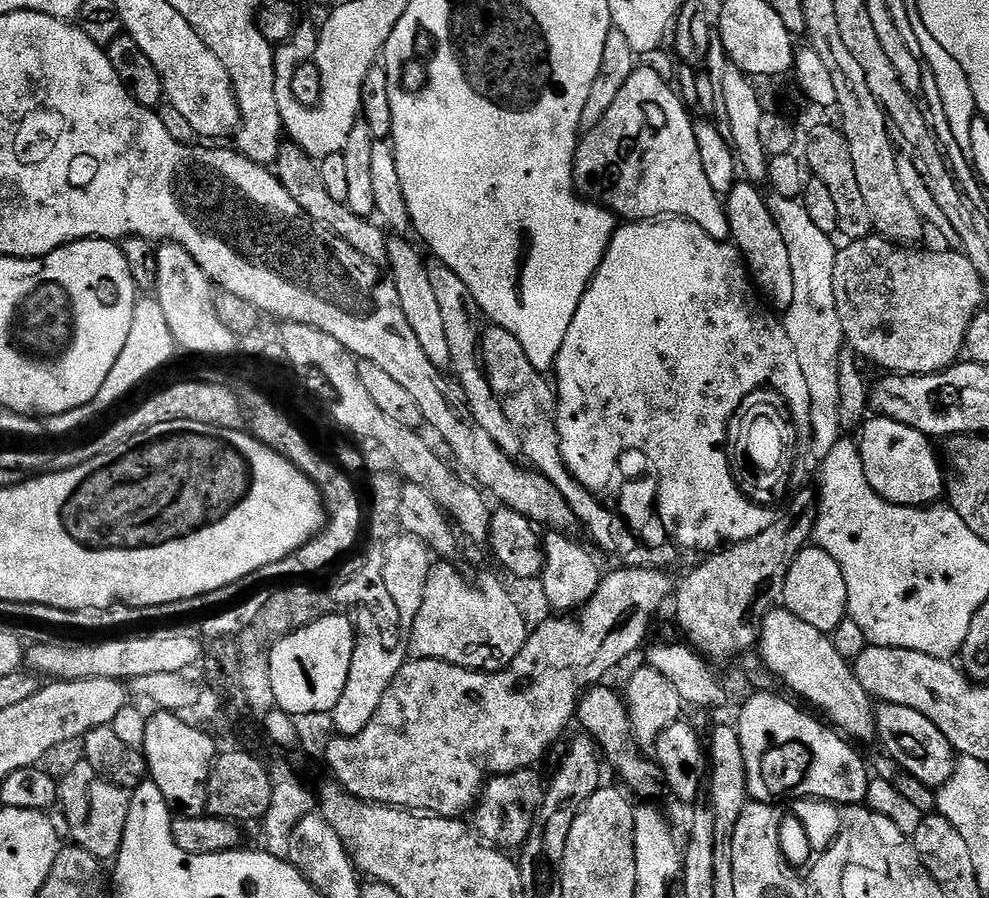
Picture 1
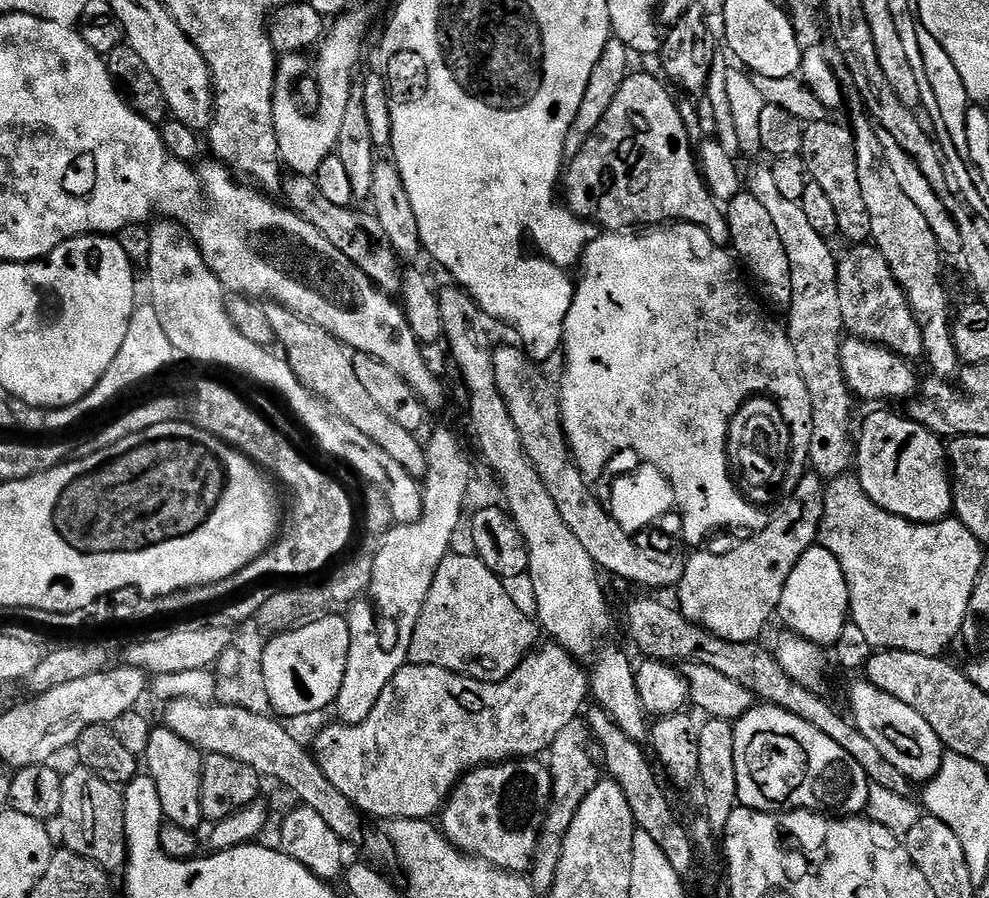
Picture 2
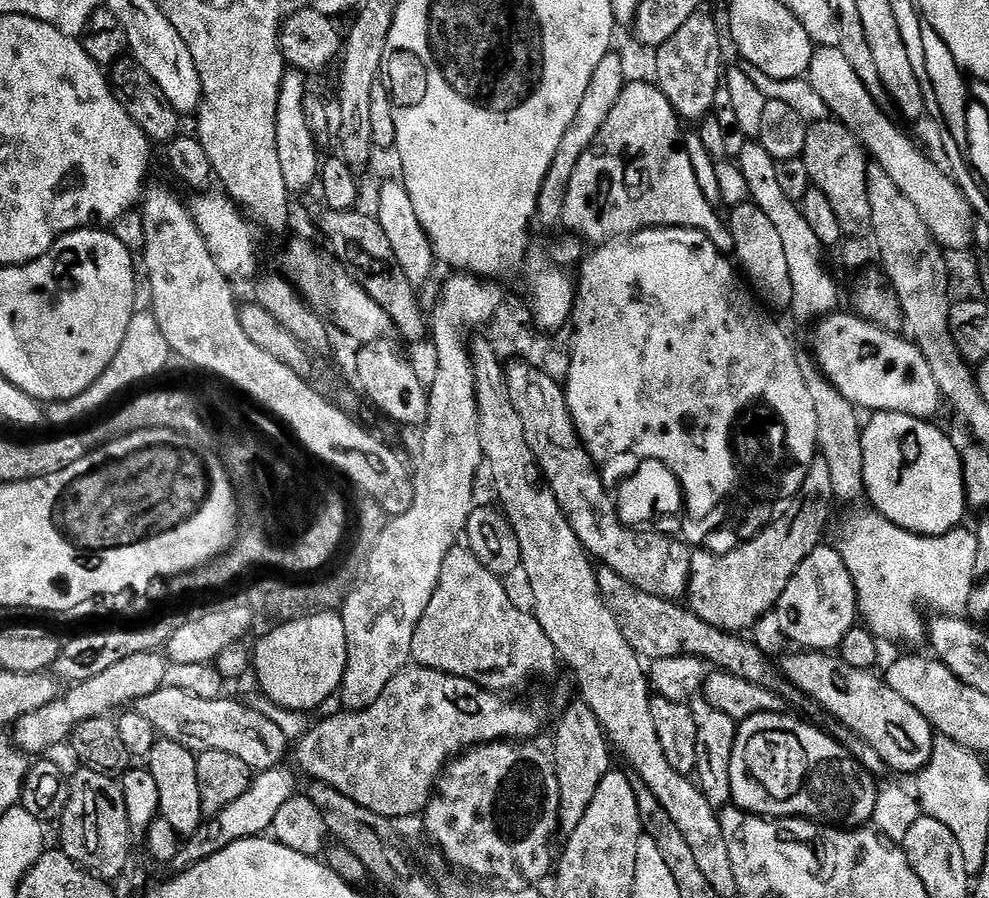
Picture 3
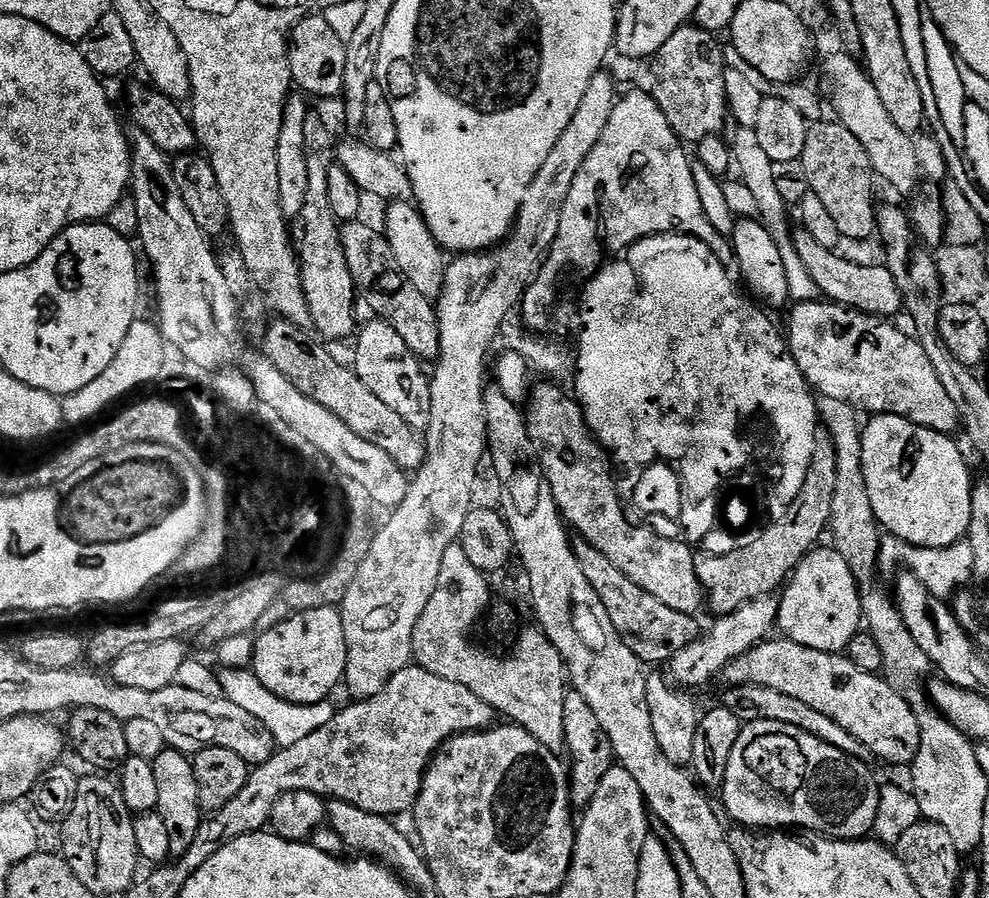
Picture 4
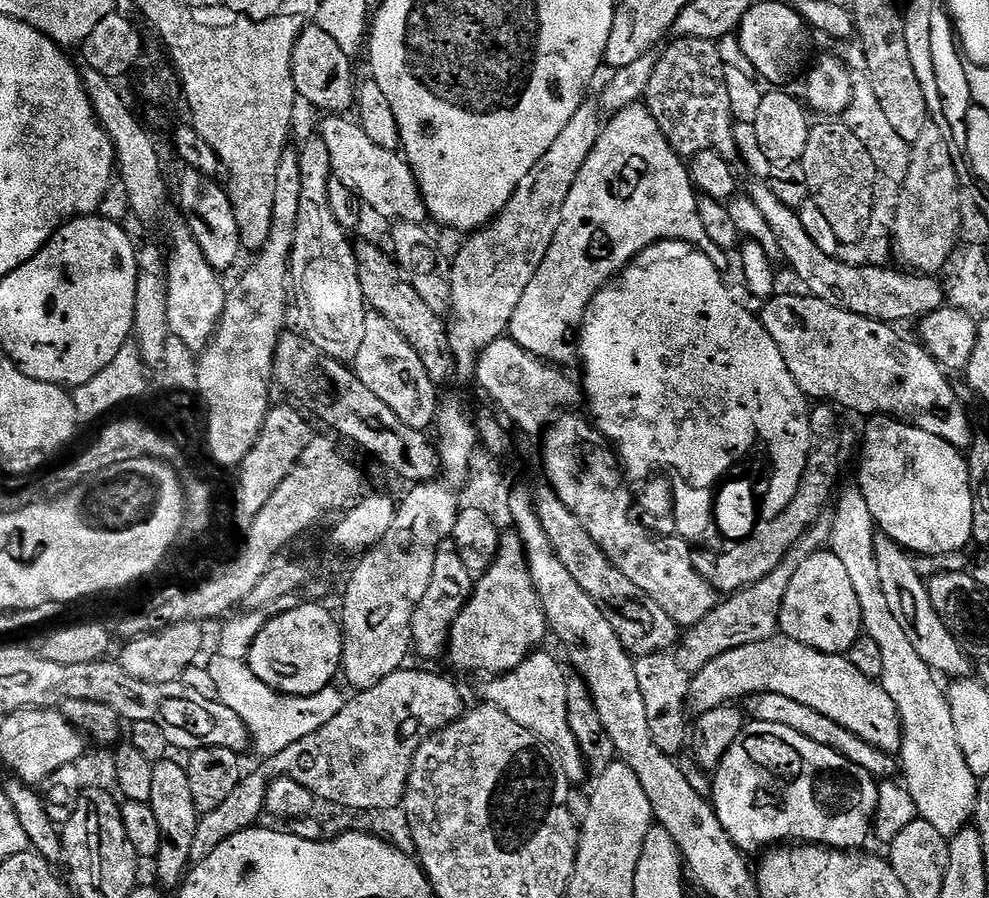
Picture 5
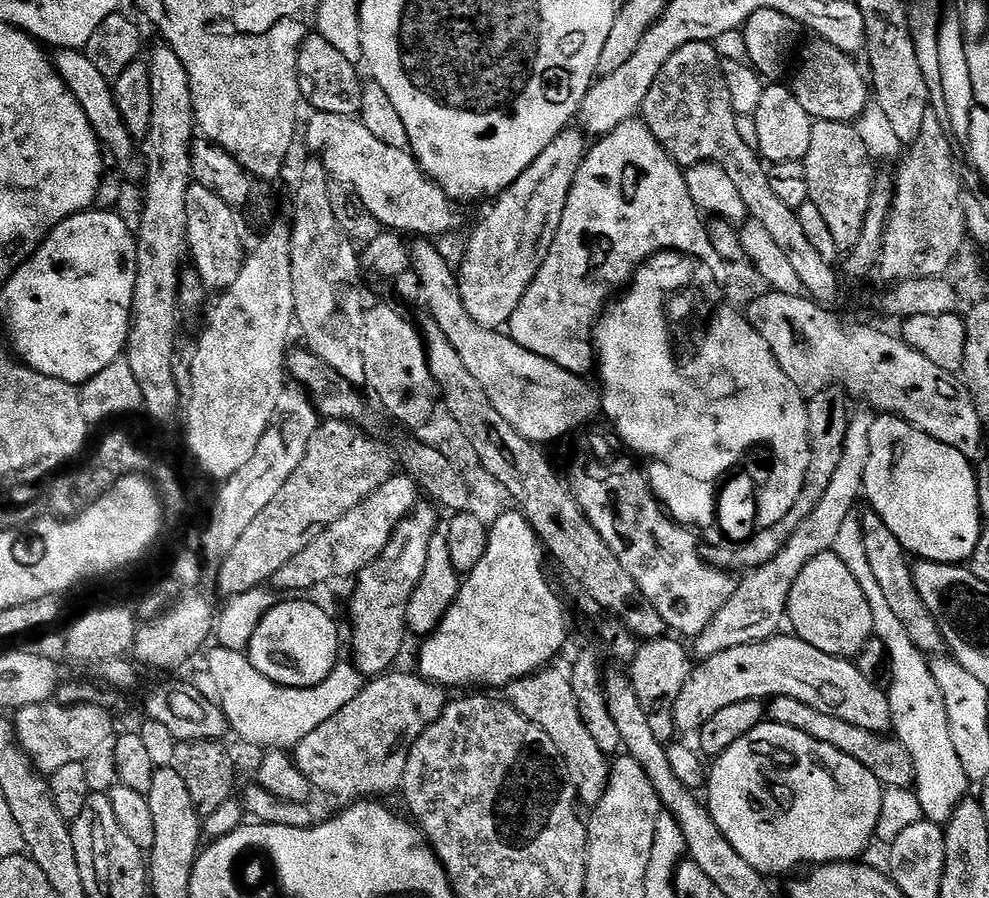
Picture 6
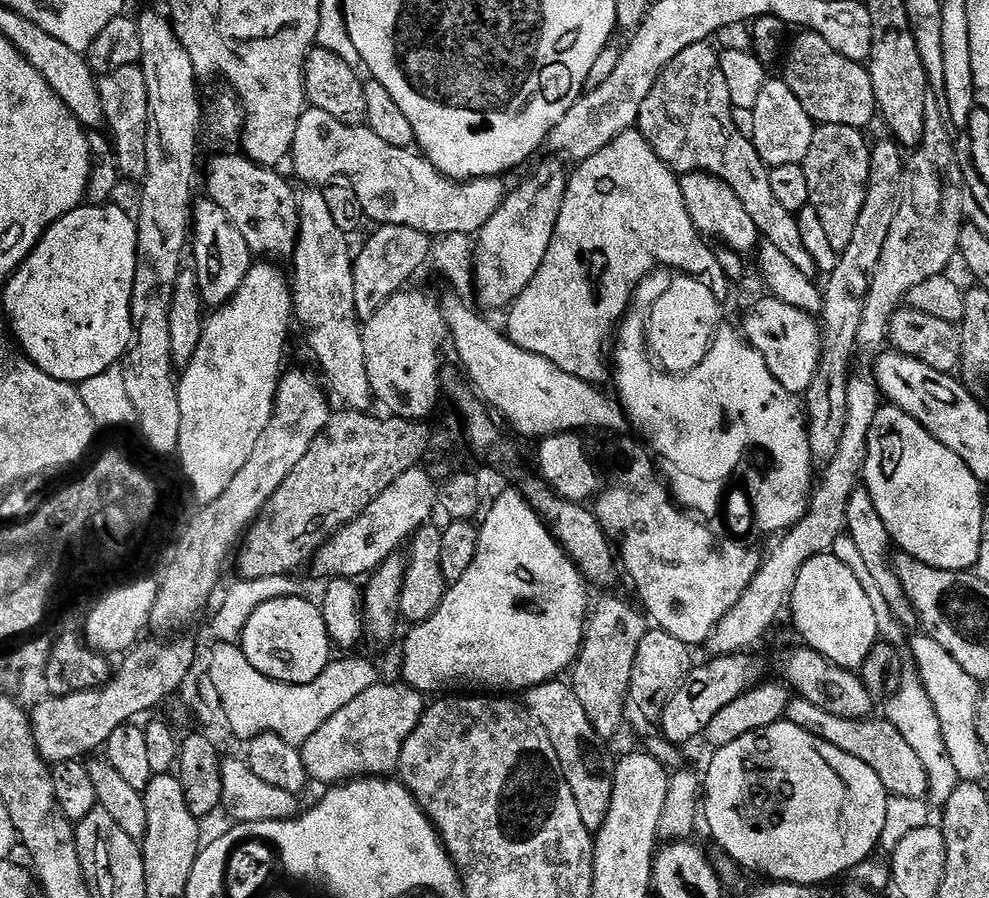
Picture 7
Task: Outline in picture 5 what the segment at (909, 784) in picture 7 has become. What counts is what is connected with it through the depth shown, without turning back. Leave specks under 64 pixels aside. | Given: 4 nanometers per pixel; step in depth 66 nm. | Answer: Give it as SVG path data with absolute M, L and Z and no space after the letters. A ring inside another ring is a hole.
M763 692L747 697L743 701L742 708L749 721L774 722L782 726L790 726L790 730L798 730L798 734L810 738L810 742L818 742L818 746L826 746L842 754L850 762L854 762L854 766L862 766L862 770L866 770L872 776L892 778L895 772L897 775L898 760L893 753L875 748L870 742L860 738L858 734L852 734L850 730L846 730L846 726L838 726L834 718L826 718L826 714L818 714L818 710L810 706L802 706L802 702L794 702L794 698L786 698L783 694Z

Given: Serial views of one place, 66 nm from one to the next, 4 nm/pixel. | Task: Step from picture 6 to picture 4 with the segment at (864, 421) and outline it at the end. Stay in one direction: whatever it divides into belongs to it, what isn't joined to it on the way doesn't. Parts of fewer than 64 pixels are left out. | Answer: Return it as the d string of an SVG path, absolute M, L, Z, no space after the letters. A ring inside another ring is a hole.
M775 595L759 596L756 600L738 606L738 610L730 614L716 616L709 632L707 629L697 636L694 642L690 642L690 646L678 650L678 654L674 654L674 658L668 661L666 675L669 681L685 690L697 690L703 684L710 683L715 676L717 679L734 658L746 654L753 646L764 643L773 635L779 609L780 602Z

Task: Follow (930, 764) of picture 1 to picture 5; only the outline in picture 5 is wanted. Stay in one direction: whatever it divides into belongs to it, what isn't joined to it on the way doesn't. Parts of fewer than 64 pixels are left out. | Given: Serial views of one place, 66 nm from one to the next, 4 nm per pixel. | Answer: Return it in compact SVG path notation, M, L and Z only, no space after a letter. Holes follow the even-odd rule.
M783 634L718 654L714 662L708 662L689 679L688 707L699 714L763 692L783 694L794 698L794 702L802 702L802 706L810 706L883 752L896 754L904 745L904 727L898 706L894 706L894 698L886 694L883 684L862 674L858 666L849 662L847 655L819 652Z

